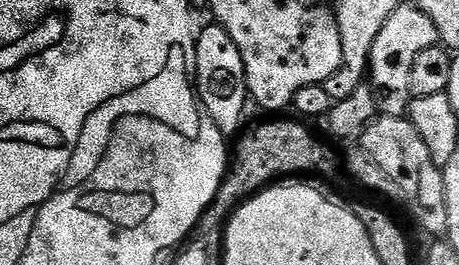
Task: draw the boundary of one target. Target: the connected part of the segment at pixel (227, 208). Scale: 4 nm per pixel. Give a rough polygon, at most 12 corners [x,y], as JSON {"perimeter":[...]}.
{"perimeter":[[298,119],[266,120],[233,142],[202,217],[223,244],[234,210],[283,179],[330,177],[333,151]]}

